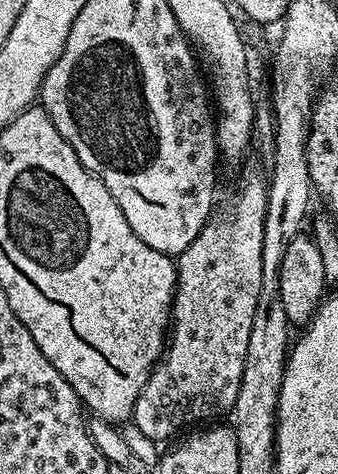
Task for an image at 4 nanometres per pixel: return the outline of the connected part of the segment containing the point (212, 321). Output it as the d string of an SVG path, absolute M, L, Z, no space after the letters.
M246 172L242 176L242 181L238 184L238 193L227 202L226 205L219 207L217 211L207 220L206 225L200 230L197 238L176 258L176 267L178 270L178 284L174 288L174 304L170 308L170 322L168 329L168 343L164 348L164 355L151 372L148 382L144 382L144 390L140 390L140 398L136 398L134 415L132 422L142 431L148 434L155 442L162 442L166 432L174 432L177 428L186 428L189 424L192 426L202 426L207 422L217 421L217 416L222 416L233 409L236 402L236 394L240 394L240 378L244 374L244 358L248 358L248 338L252 334L252 317L256 314L256 301L260 299L260 278L264 274L264 218L266 217L266 207L268 198L266 190L268 180L265 175L261 176L258 172Z

